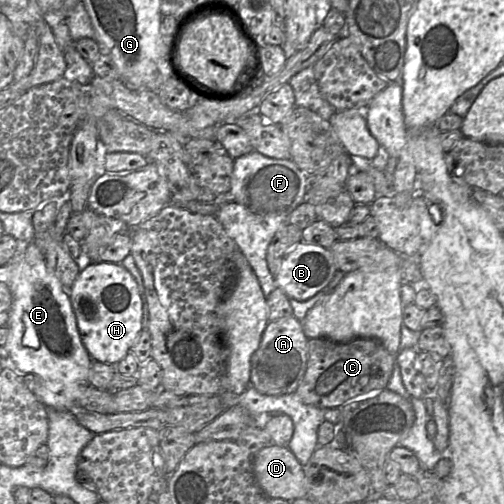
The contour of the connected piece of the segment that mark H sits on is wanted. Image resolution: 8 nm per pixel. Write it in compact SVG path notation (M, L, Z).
M98 262L80 270L68 290L81 341L93 361L116 366L142 330L142 301L134 277L122 265Z

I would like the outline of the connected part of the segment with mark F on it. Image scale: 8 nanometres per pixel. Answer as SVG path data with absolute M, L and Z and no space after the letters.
M253 150L234 159L230 190L212 202L219 206L217 219L252 267L265 297L277 287L267 264L268 246L290 213L305 201L309 187L309 175L291 159L270 158Z

